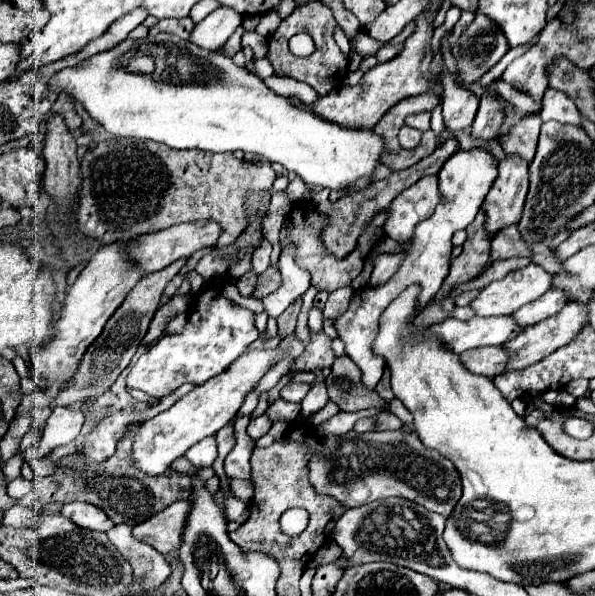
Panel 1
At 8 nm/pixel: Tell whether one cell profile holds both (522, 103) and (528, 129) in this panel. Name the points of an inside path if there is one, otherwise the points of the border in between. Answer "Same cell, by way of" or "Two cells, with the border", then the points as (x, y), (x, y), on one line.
Two cells, with the border (502, 145), (502, 141), (509, 136), (522, 119), (526, 119), (530, 115), (538, 115)

